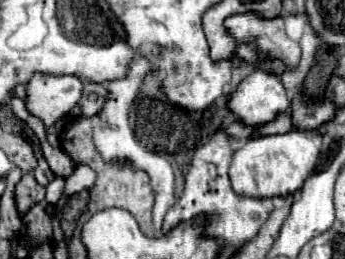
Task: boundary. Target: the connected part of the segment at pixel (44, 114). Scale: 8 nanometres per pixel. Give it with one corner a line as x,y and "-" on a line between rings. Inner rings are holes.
37,74
27,84
25,106
31,114
41,118
47,128
51,128
57,120
67,116
67,112
81,100
81,94
83,80
77,76

